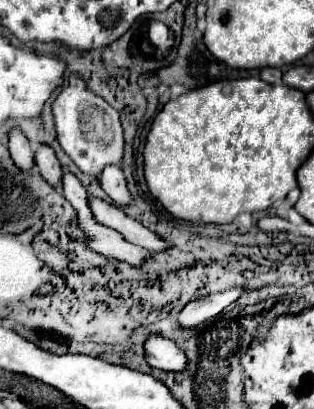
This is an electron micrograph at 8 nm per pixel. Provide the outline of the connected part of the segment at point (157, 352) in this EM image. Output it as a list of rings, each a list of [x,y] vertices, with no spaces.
[[[149,336],[145,342],[145,358],[153,368],[165,372],[181,372],[187,366],[185,352],[177,348],[173,340],[163,336]]]

